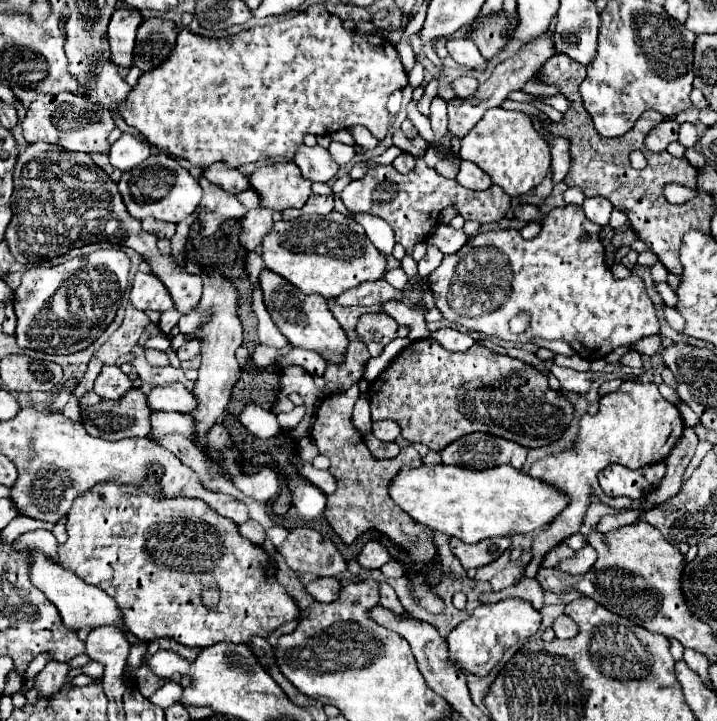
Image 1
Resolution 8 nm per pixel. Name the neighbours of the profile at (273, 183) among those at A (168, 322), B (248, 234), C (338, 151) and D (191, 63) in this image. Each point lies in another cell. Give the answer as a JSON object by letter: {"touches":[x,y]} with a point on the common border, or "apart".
{"A":"apart","B":{"touches":[267,207]},"C":"apart","D":{"touches":[282,160]}}

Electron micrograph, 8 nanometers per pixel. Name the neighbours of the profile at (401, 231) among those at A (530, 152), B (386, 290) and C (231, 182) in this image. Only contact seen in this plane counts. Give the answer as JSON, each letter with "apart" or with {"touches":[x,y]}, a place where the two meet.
{"A":{"touches":[503,190]},"B":"apart","C":"apart"}

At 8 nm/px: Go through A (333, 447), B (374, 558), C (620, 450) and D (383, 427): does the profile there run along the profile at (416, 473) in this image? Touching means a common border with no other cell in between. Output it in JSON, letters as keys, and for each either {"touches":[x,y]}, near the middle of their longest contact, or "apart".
{"A":{"touches":[399,505]},"B":"apart","C":{"touches":[557,490]},"D":"apart"}

